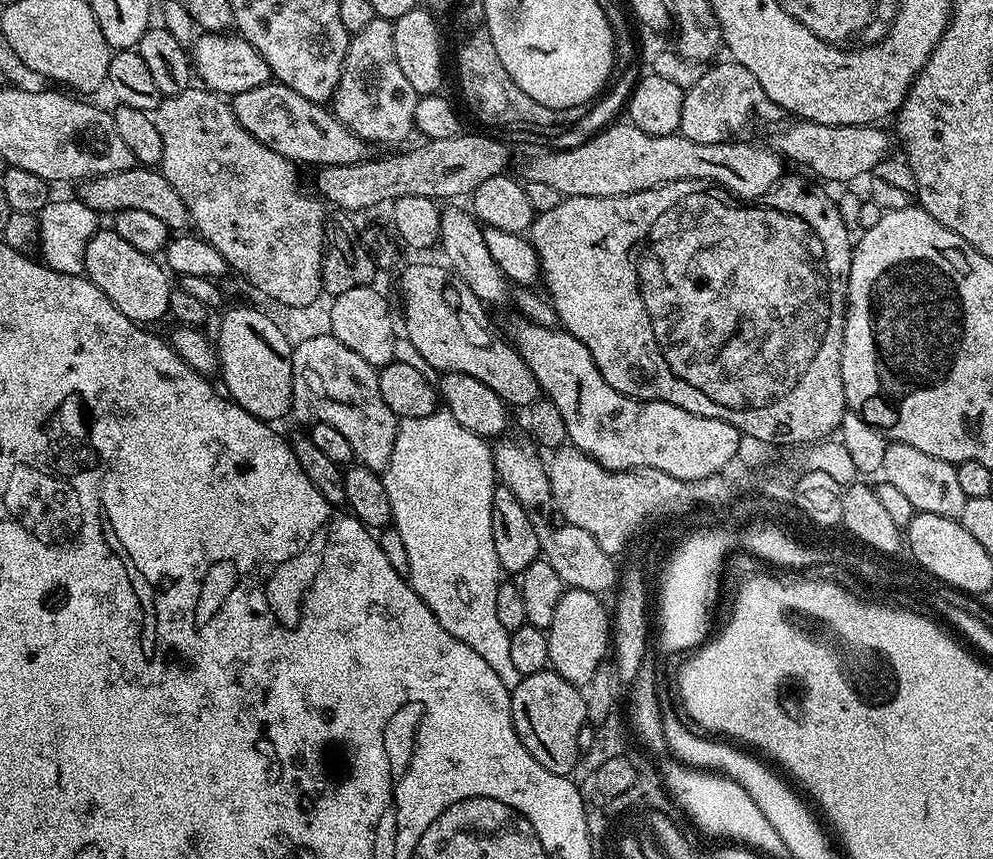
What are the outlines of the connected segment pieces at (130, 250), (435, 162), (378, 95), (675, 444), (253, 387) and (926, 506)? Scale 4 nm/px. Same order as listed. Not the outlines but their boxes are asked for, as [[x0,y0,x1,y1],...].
[[83,230,174,326],[315,132,509,214],[330,18,417,146],[527,324,742,482],[214,307,292,422],[880,440,968,520]]

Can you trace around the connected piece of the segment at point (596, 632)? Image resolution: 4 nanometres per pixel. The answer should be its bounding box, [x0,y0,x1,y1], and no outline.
[546,588,610,686]

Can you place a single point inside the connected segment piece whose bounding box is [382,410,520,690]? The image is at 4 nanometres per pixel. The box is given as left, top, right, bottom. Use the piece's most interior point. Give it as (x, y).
(440, 480)

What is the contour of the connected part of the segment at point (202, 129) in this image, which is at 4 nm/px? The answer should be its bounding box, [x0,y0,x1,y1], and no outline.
[154,86,326,307]

